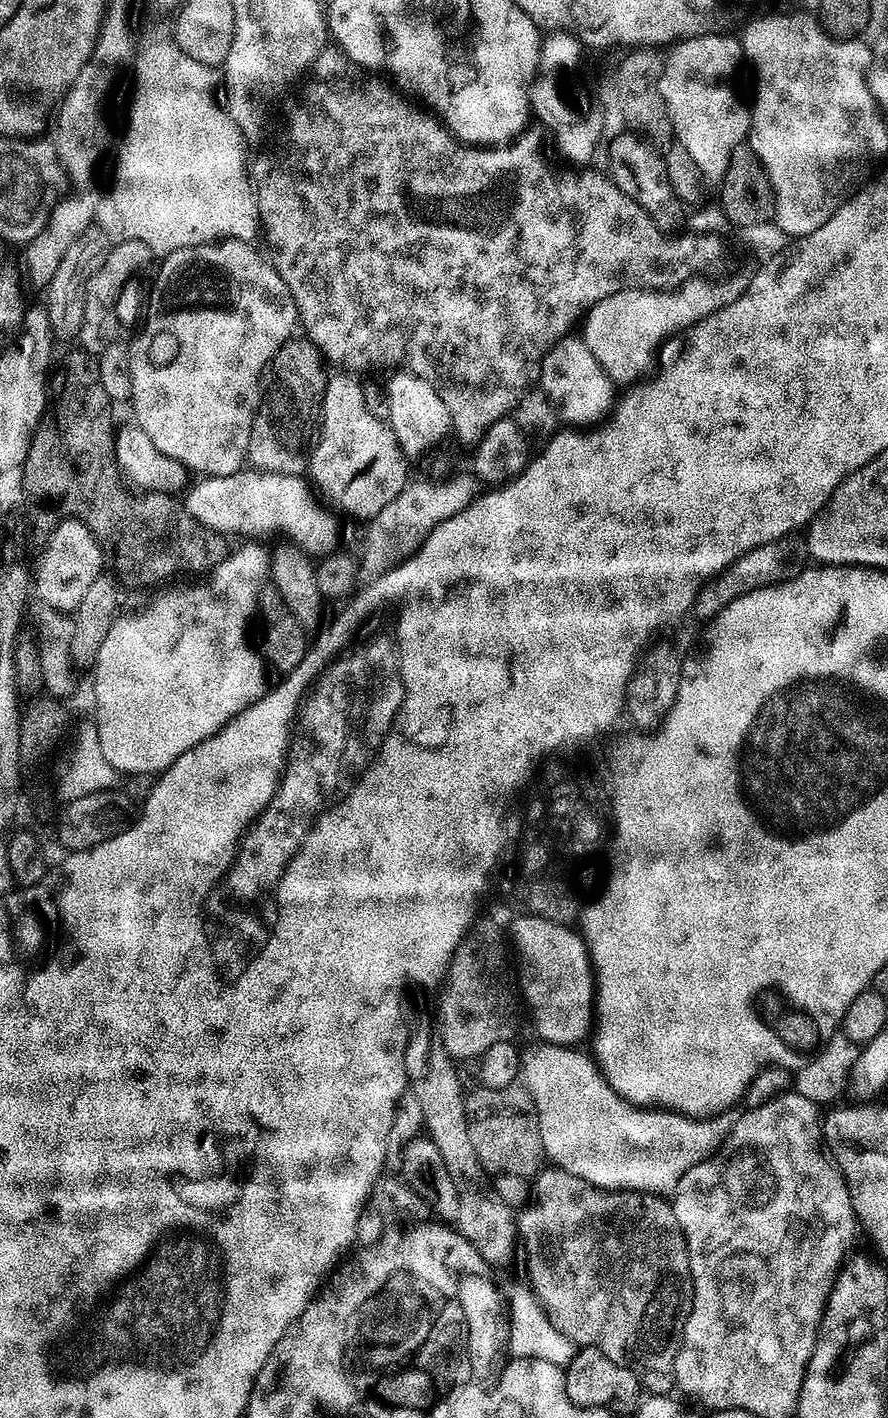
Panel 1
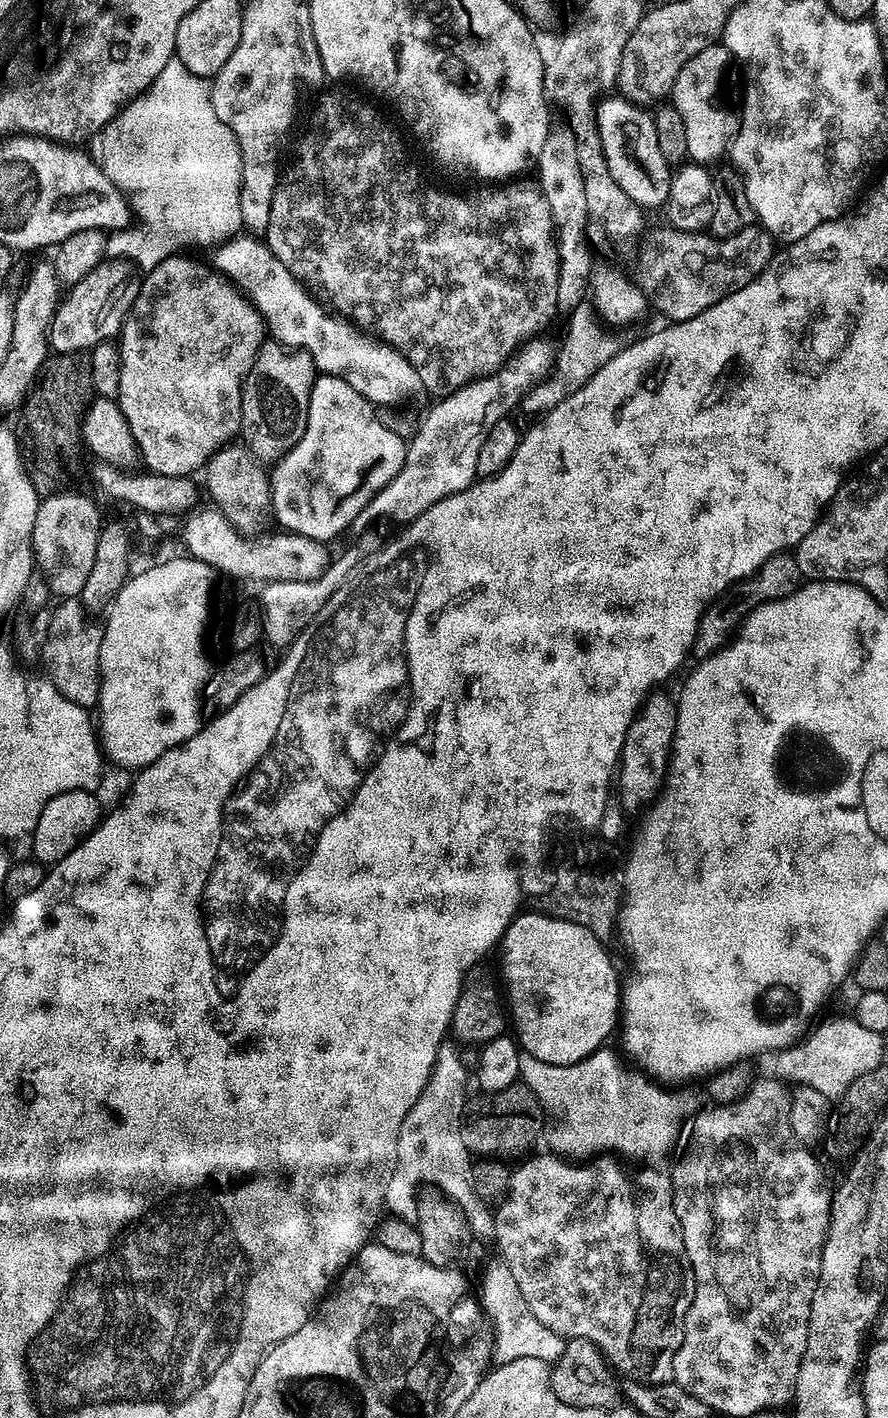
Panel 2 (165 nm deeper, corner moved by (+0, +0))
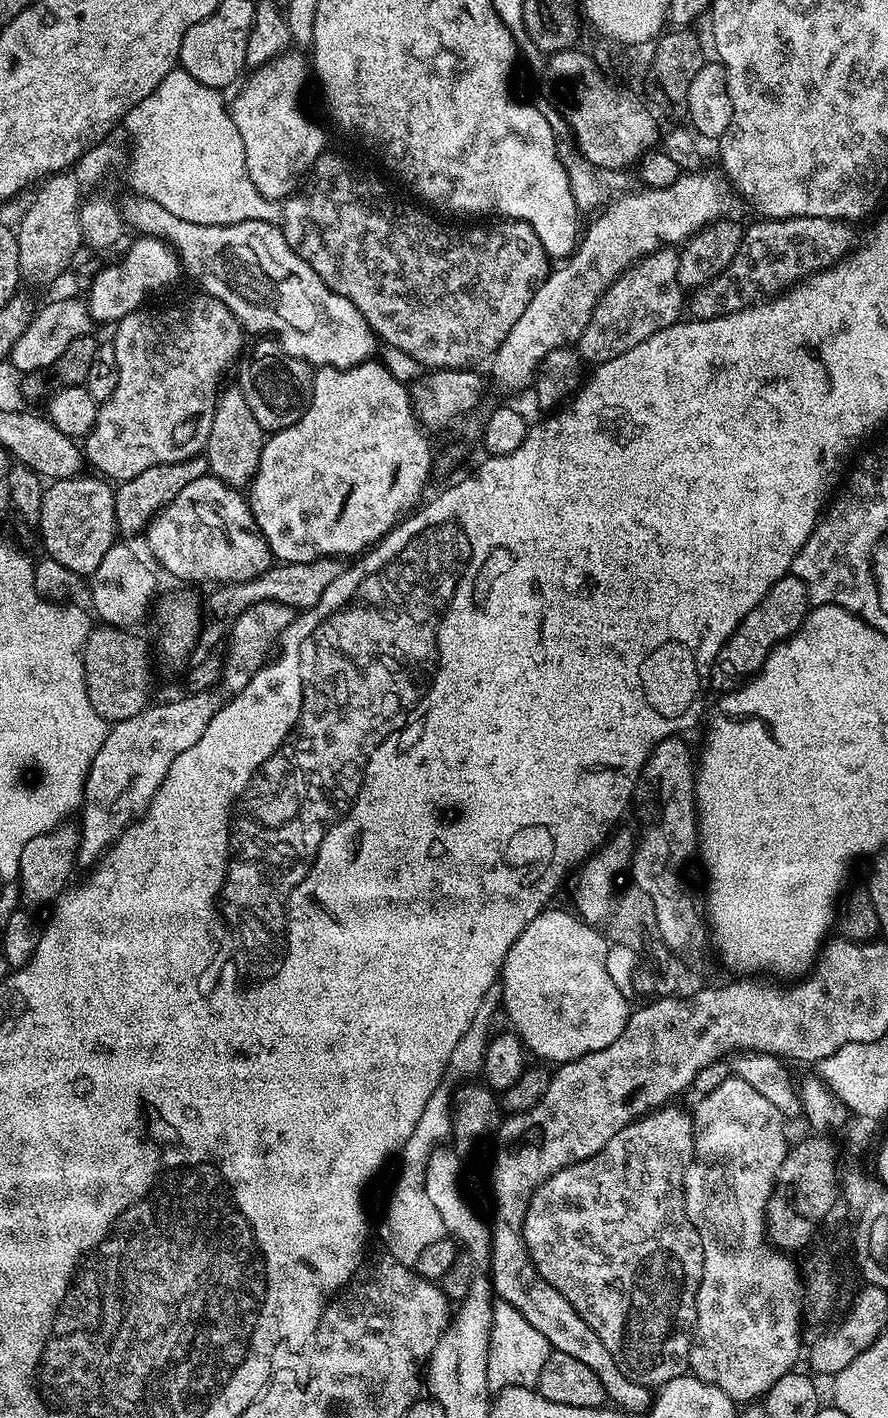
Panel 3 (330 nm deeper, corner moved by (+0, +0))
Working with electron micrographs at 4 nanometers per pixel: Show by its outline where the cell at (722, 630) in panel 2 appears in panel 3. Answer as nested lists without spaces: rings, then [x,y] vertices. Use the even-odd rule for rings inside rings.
[[[791,574],[778,578],[778,582],[770,586],[766,598],[762,598],[762,602],[758,602],[758,606],[754,606],[754,610],[750,610],[750,614],[742,618],[735,634],[720,648],[719,667],[724,667],[724,672],[728,676],[740,676],[739,678],[755,676],[769,654],[783,640],[787,640],[800,629],[809,611],[810,601],[804,583]]]

